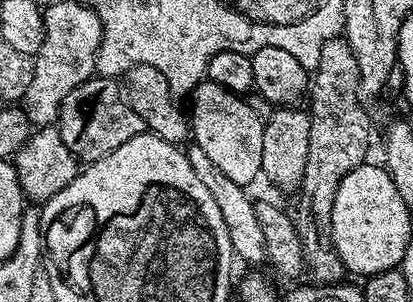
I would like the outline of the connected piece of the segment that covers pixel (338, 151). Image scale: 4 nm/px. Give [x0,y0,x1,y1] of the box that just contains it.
[294,35,374,284]

